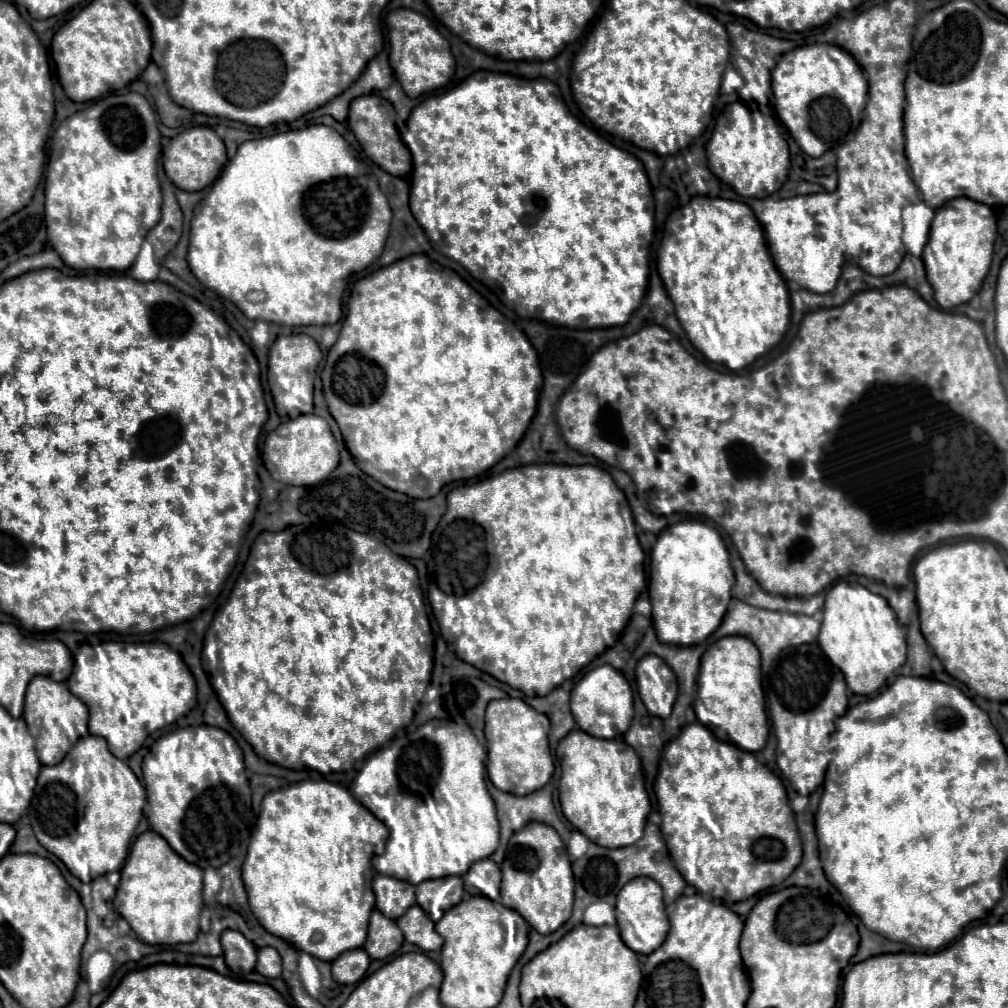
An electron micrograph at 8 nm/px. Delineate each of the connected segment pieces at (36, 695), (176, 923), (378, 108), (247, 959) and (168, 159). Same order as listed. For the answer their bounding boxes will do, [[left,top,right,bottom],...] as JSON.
[[25,676,89,766],[113,832,203,944],[347,94,411,178],[221,930,257,976],[162,126,227,192]]

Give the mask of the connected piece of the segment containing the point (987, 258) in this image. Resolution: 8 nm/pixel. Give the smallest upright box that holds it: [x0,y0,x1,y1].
[923,196,996,308]

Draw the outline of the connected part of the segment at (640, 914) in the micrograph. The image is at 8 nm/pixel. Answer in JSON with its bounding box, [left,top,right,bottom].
[615,878,669,954]

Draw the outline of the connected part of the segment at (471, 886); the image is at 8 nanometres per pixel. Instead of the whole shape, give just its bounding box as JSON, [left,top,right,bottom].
[463,858,501,902]

